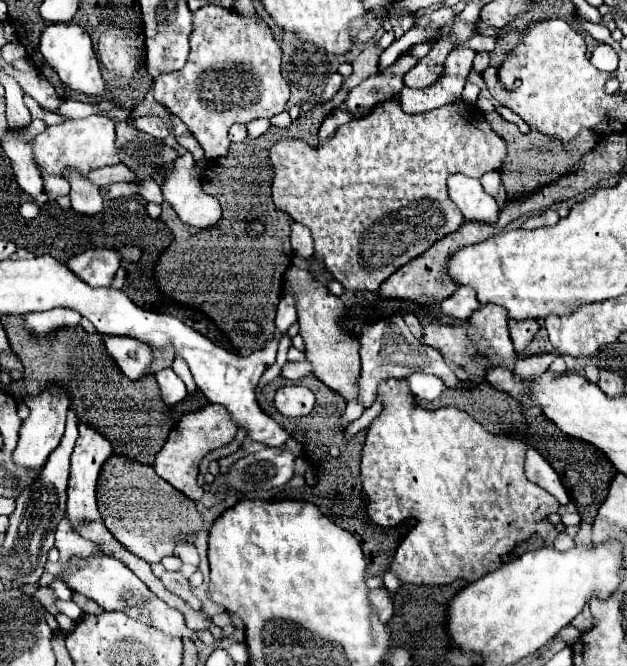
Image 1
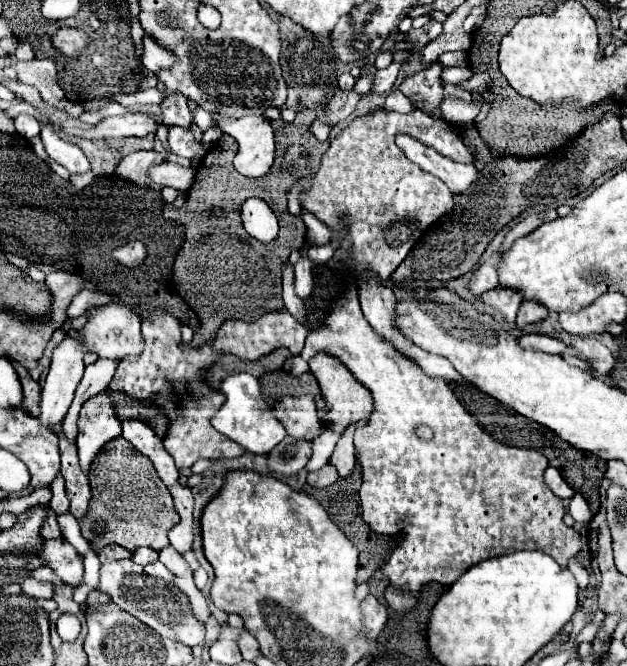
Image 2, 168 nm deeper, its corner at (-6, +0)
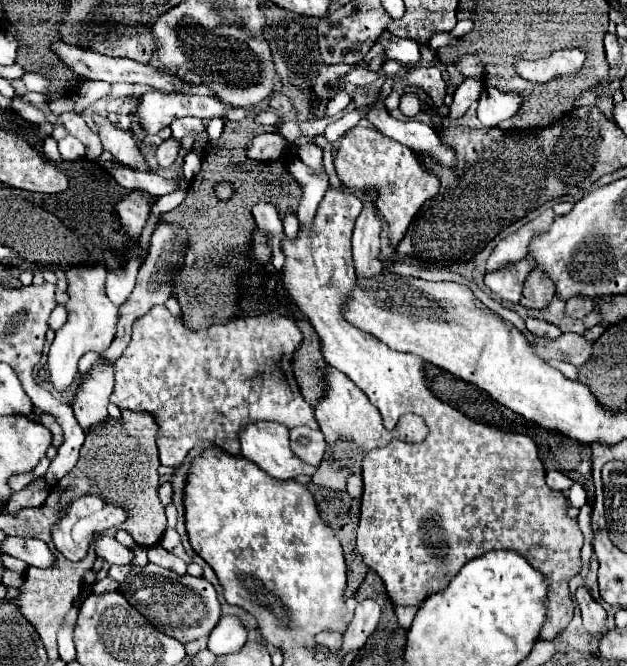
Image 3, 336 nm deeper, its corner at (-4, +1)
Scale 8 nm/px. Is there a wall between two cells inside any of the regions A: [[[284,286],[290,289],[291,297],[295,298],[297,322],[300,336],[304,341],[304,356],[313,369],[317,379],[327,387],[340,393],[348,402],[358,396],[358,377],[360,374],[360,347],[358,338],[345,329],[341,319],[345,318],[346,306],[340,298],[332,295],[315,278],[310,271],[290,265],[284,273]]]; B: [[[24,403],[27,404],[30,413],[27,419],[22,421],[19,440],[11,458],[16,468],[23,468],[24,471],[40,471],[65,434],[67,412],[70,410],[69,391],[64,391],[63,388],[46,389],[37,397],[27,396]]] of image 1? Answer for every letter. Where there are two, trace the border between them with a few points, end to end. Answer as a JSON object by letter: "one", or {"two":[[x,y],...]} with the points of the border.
{"A":"one","B":"one"}

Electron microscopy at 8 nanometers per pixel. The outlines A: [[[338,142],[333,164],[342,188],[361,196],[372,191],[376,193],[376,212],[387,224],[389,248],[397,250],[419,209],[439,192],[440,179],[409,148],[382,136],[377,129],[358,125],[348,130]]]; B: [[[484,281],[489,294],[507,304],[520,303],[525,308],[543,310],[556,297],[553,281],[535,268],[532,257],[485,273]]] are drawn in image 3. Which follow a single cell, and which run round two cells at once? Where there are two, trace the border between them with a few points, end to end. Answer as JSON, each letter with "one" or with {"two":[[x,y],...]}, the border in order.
{"A":"one","B":{"two":[[534,267],[524,281],[520,302]]}}

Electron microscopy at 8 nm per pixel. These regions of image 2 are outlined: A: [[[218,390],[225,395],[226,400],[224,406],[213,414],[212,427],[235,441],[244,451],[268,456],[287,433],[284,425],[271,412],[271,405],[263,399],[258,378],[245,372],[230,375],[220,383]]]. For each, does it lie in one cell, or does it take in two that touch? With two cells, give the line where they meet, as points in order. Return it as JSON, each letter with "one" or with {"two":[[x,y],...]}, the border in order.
{"A":"one"}

